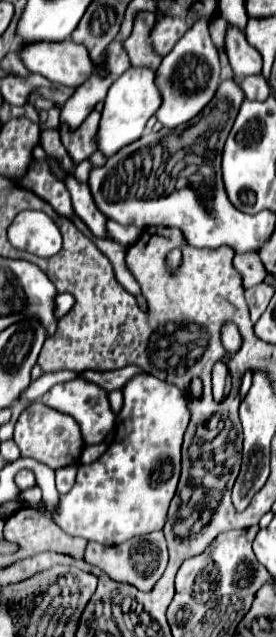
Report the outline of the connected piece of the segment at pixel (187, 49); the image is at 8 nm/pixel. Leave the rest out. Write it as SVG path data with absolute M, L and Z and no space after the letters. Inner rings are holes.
M196 20L190 32L186 32L178 40L178 44L164 56L160 68L156 70L156 84L164 100L162 108L156 112L156 118L166 128L176 128L188 122L212 100L220 84L220 62L218 62L218 50L210 38L206 20Z

